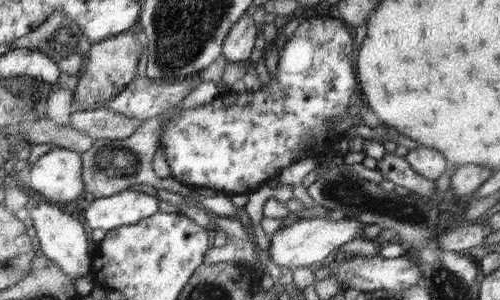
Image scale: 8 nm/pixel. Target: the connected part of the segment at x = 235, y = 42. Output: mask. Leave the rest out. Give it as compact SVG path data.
M243 16L231 27L222 46L222 54L229 62L241 62L249 58L255 46L255 24L251 17Z

